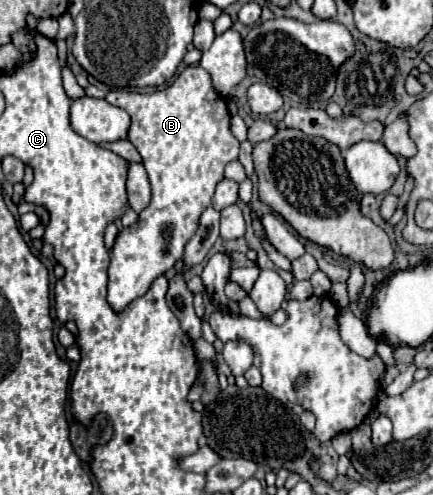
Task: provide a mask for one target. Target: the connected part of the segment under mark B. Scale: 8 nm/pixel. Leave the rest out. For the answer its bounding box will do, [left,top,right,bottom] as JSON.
[106,65,240,311]

